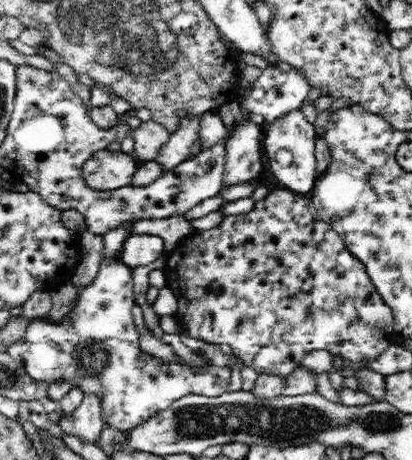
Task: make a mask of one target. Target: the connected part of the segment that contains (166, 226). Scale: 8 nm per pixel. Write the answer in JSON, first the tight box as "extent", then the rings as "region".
{"extent":[130,215,196,254],"region":[[[183,215],[170,216],[169,218],[136,220],[130,224],[130,231],[133,235],[150,234],[163,239],[164,248],[167,254],[175,252],[175,246],[179,242],[189,240],[189,234],[196,233],[190,225],[191,220],[187,220]]]}

